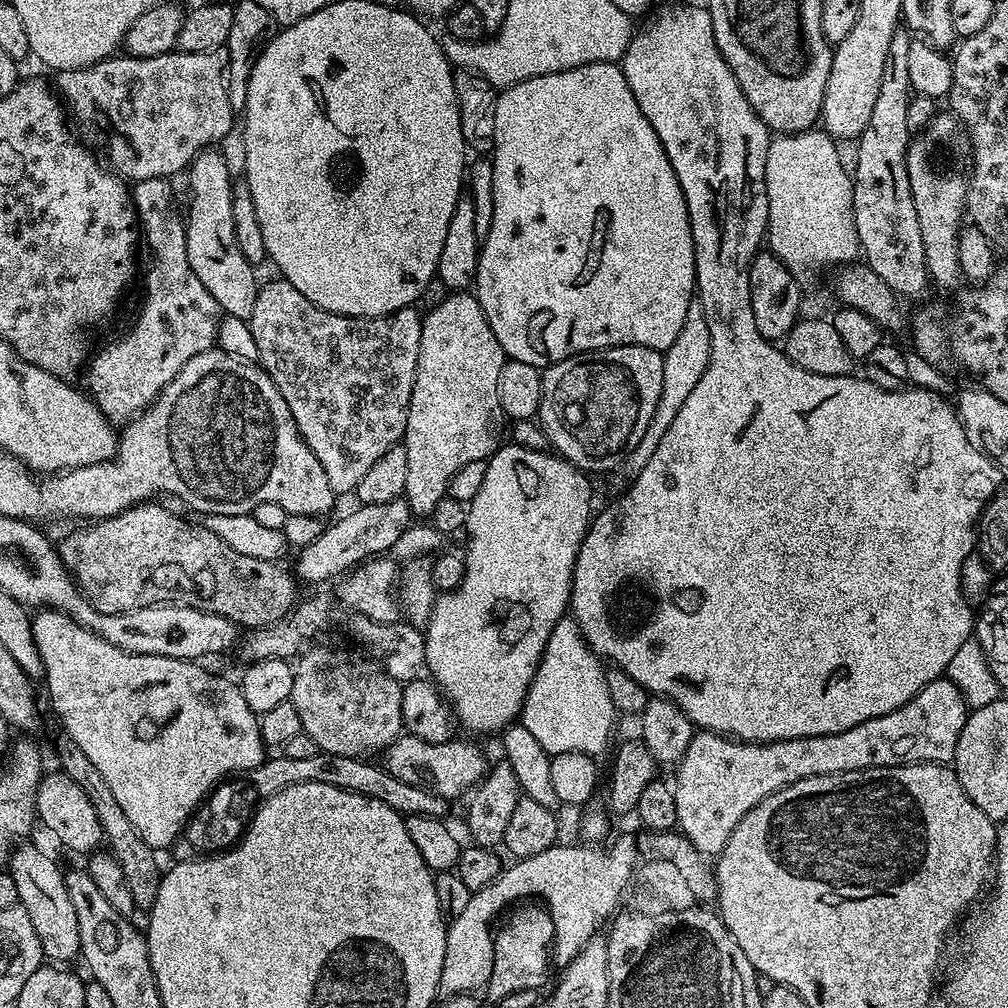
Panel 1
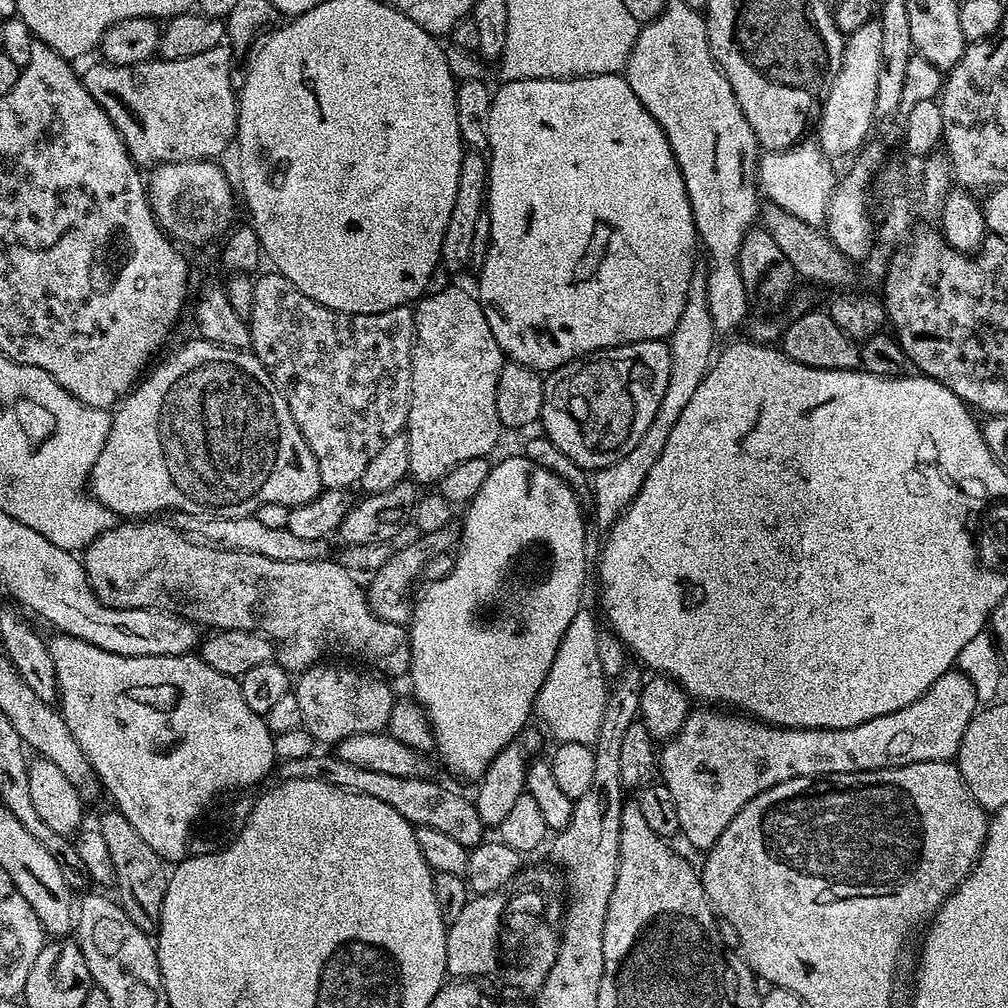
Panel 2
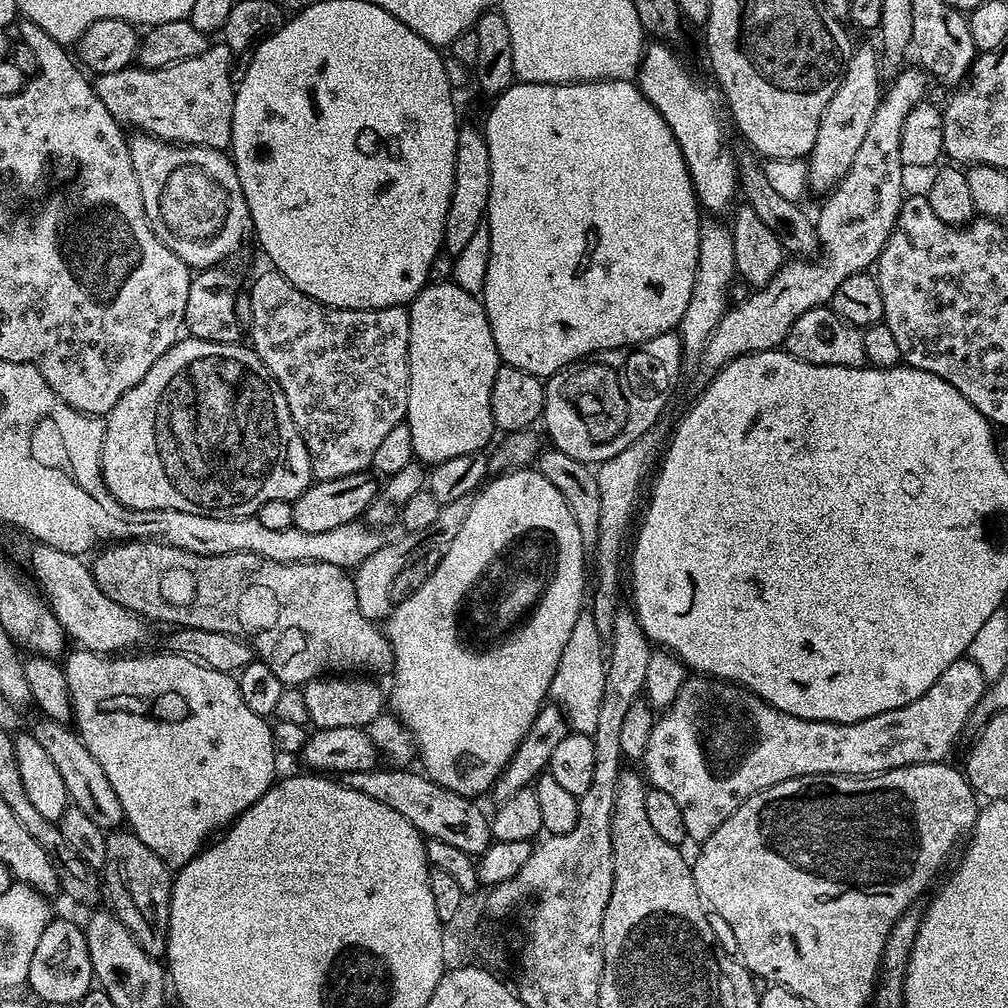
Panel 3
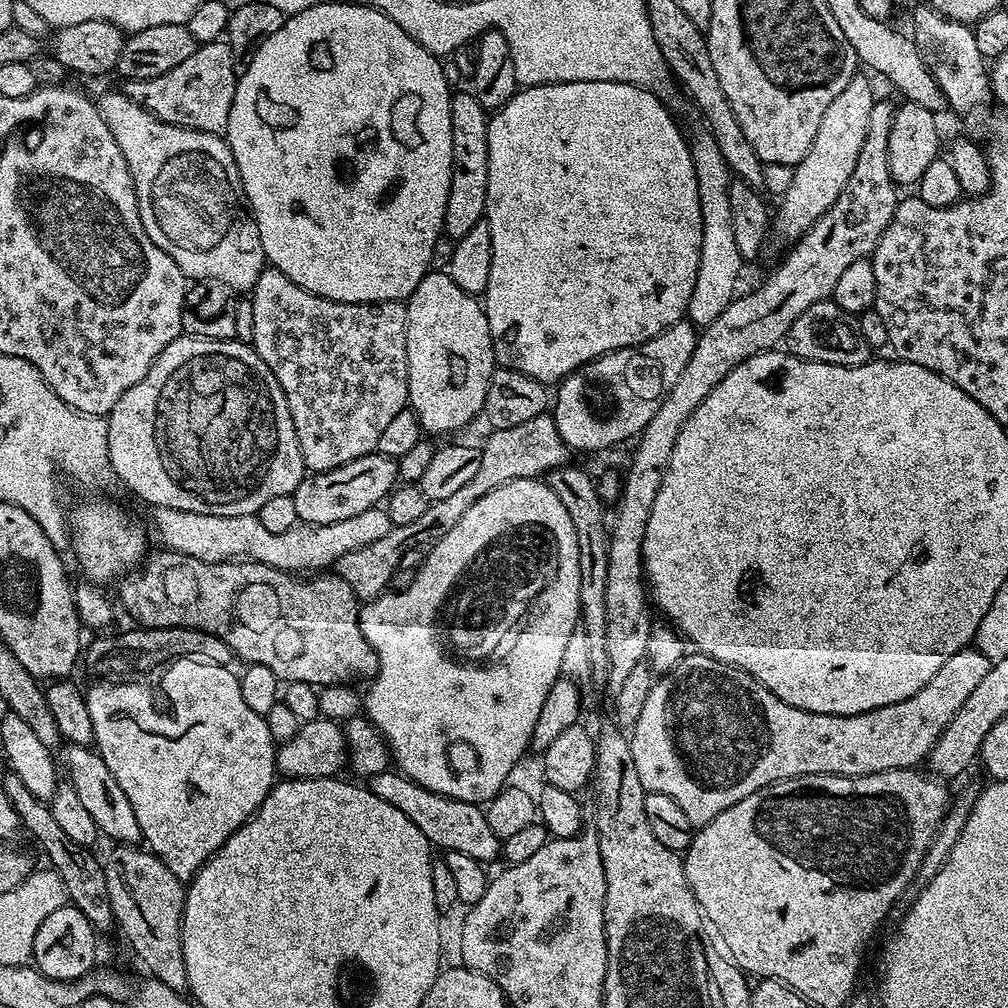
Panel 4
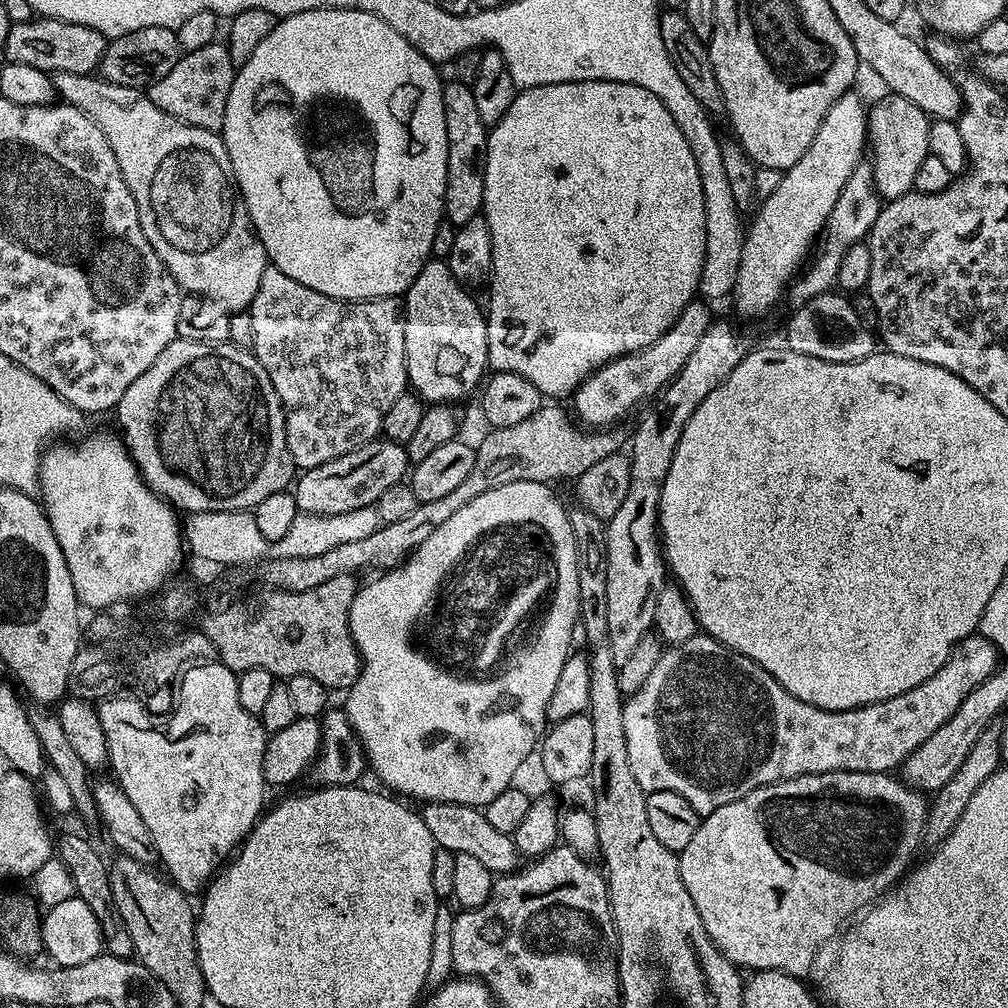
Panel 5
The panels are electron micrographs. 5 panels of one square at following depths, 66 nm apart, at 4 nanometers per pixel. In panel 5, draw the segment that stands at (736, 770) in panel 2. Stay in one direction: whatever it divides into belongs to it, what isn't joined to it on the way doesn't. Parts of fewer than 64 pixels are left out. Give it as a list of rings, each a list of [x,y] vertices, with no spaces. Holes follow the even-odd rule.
[[[698,634],[687,640],[685,644],[678,644],[661,651],[658,666],[654,666],[654,670],[650,672],[650,678],[646,678],[646,682],[642,682],[642,686],[635,694],[623,701],[622,726],[626,738],[626,754],[630,758],[630,770],[634,770],[634,778],[638,778],[638,786],[642,786],[645,793],[670,790],[674,794],[682,794],[682,798],[686,798],[686,802],[690,802],[690,806],[694,811],[699,812],[701,817],[706,817],[714,810],[750,794],[754,790],[764,788],[767,784],[778,784],[782,780],[789,780],[795,776],[809,776],[819,772],[888,772],[895,769],[919,744],[926,742],[932,734],[937,732],[960,709],[960,704],[965,696],[996,672],[998,668],[996,656],[998,657],[998,649],[987,638],[973,634],[967,636],[953,648],[948,661],[930,678],[926,678],[926,682],[910,689],[909,692],[892,696],[889,700],[879,700],[877,704],[866,704],[863,708],[827,712],[794,698],[794,694],[786,691],[765,668],[758,666],[758,662],[737,652],[731,652],[729,648],[718,643],[713,636]]]

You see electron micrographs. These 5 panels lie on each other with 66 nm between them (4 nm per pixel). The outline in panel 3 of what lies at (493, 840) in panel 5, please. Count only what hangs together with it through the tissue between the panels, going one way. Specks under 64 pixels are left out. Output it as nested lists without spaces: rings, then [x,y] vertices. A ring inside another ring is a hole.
[[[377,766],[370,772],[346,772],[342,780],[347,787],[358,790],[358,794],[366,794],[382,806],[390,806],[390,810],[398,810],[410,826],[414,826],[420,835],[428,840],[447,842],[474,858],[488,851],[493,843],[492,825],[489,817],[479,808],[475,799],[454,794],[454,790],[446,790],[446,786],[436,784],[419,771],[405,770],[395,766]]]

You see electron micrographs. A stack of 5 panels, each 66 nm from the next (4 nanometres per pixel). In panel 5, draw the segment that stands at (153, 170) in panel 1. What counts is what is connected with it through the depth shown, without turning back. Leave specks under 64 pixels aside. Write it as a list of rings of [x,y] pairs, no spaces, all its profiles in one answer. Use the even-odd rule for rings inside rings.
[[[213,42],[202,46],[202,50],[184,52],[170,74],[151,84],[146,95],[153,106],[160,107],[182,123],[219,133],[224,127],[226,98],[230,98],[230,86],[236,77],[236,70],[237,65],[230,58],[227,43]]]

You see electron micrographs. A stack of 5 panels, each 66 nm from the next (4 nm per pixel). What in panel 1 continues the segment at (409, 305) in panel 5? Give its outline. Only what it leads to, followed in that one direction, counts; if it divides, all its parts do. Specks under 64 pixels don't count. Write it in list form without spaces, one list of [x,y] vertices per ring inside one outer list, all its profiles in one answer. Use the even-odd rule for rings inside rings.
[[[460,290],[450,294],[438,306],[423,313],[420,325],[422,338],[418,350],[418,366],[414,390],[408,407],[406,430],[402,441],[406,450],[406,490],[403,499],[408,501],[413,517],[431,517],[439,500],[448,496],[448,484],[469,462],[487,460],[501,447],[500,431],[506,428],[506,417],[498,402],[498,374],[506,359],[486,314],[475,295]]]

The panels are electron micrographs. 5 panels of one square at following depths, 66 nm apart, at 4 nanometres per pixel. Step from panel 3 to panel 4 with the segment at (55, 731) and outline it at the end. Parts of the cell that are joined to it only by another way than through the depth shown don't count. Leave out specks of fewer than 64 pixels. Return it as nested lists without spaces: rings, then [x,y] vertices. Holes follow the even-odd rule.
[[[68,744],[63,749],[64,760],[62,756],[62,764],[68,767],[67,783],[74,786],[74,790],[78,790],[78,799],[83,803],[84,809],[90,813],[90,818],[94,818],[97,829],[101,833],[104,832],[117,845],[139,845],[142,837],[140,835],[140,827],[138,826],[138,818],[134,814],[134,806],[130,806],[130,798],[126,798],[126,790],[122,790],[122,786],[118,786],[118,778],[114,778],[114,774],[110,774],[110,766],[106,766],[106,762],[101,758],[100,753],[95,747],[85,746],[83,744]]]

